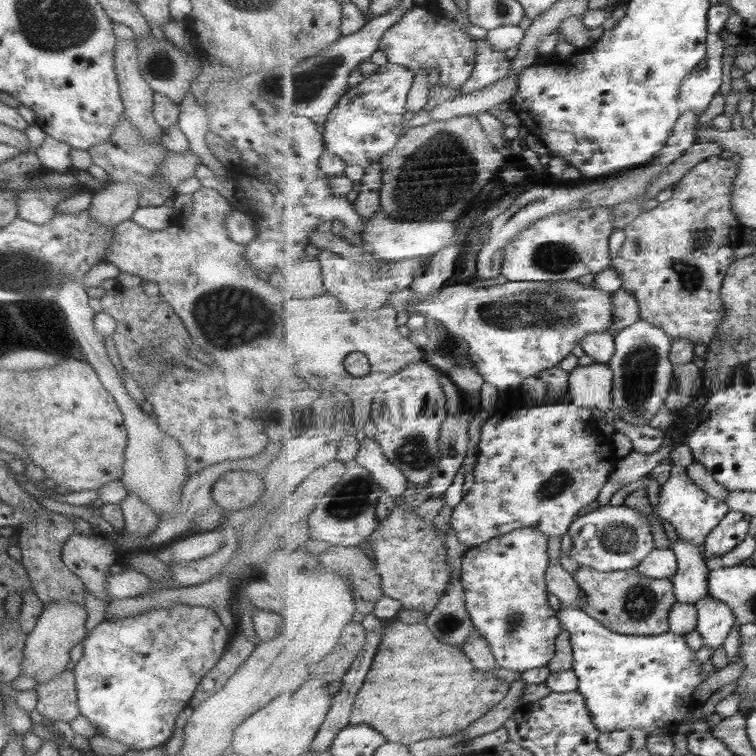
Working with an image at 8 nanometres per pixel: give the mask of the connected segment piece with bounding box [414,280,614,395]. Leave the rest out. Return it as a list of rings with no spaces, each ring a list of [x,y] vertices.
[[[561,280],[558,282],[509,282],[504,284],[496,285],[488,288],[475,288],[475,286],[470,286],[468,282],[457,282],[455,284],[447,284],[443,288],[434,292],[432,295],[425,297],[418,301],[414,306],[414,310],[426,317],[428,320],[439,320],[441,324],[448,330],[449,335],[455,337],[461,337],[463,340],[468,342],[470,346],[471,360],[475,362],[478,372],[486,380],[494,384],[495,387],[499,388],[500,394],[502,395],[505,391],[511,389],[521,388],[523,381],[527,380],[529,377],[535,376],[536,374],[542,373],[544,370],[557,367],[559,362],[563,358],[567,358],[573,350],[573,346],[580,344],[581,339],[586,337],[589,333],[595,331],[609,331],[612,330],[612,318],[614,313],[614,303],[613,294],[609,294],[605,290],[599,290],[599,287],[592,282],[589,286],[579,284],[578,280]]]

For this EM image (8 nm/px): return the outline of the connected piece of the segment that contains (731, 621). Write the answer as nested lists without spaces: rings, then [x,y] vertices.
[[[710,594],[701,598],[696,605],[698,609],[698,628],[696,630],[703,636],[705,646],[716,650],[719,646],[723,646],[723,642],[729,638],[729,634],[733,634],[737,627],[734,611],[726,602],[720,601]]]

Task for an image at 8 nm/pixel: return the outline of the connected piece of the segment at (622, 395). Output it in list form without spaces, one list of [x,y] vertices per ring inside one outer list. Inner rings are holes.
[[[644,320],[637,321],[615,335],[616,351],[608,364],[611,370],[614,370],[614,408],[621,415],[619,418],[631,426],[649,425],[649,422],[661,410],[661,406],[666,404],[672,389],[675,388],[675,367],[670,359],[672,342],[668,334],[661,330],[661,326],[653,326]]]

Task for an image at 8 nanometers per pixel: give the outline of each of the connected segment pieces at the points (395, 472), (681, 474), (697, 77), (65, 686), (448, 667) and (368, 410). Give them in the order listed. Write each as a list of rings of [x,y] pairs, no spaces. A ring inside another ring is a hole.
[[[364,437],[356,454],[355,463],[370,470],[373,478],[391,497],[395,498],[407,490],[409,481],[405,474],[385,456],[381,445],[374,438]]]
[[[672,465],[671,476],[659,492],[659,503],[657,511],[653,514],[659,520],[667,520],[677,530],[677,534],[685,540],[691,541],[700,547],[703,547],[707,537],[710,536],[713,529],[730,512],[730,506],[726,501],[720,501],[704,491],[702,487],[697,486],[688,475],[688,470],[679,465]]]
[[[709,32],[705,63],[691,72],[681,85],[679,98],[683,113],[695,111],[701,114],[719,94],[719,88],[723,84],[723,49],[724,43],[719,34]]]
[[[63,670],[58,676],[35,688],[35,710],[47,720],[69,722],[80,714],[76,703],[74,673]]]
[[[399,620],[394,624],[391,624],[391,626],[383,632],[383,640],[381,640],[381,644],[379,644],[379,652],[377,652],[377,656],[372,664],[369,674],[367,674],[363,688],[361,688],[361,691],[356,697],[356,703],[352,710],[350,724],[369,725],[370,727],[374,727],[375,730],[378,730],[387,741],[399,743],[401,746],[410,746],[414,742],[419,742],[420,740],[431,737],[453,736],[454,734],[460,733],[462,730],[469,728],[473,722],[478,721],[479,718],[485,716],[491,708],[498,705],[505,697],[507,697],[510,690],[510,686],[501,681],[501,679],[494,675],[489,675],[488,673],[477,670],[469,659],[469,656],[465,654],[460,646],[451,646],[440,642],[425,623],[403,623]]]
[[[325,291],[319,296],[294,299],[293,302],[287,298],[282,304],[282,315],[285,316],[285,328],[281,330],[281,332],[285,332],[282,336],[282,343],[285,346],[285,352],[290,352],[291,346],[294,348],[298,362],[296,364],[297,387],[302,400],[317,394],[329,395],[332,392],[341,391],[348,398],[355,400],[355,424],[357,424],[357,428],[361,430],[367,426],[371,422],[372,404],[382,382],[395,376],[402,368],[425,360],[425,350],[415,346],[410,338],[401,336],[399,324],[397,324],[397,312],[398,309],[394,306],[385,305],[378,311],[354,313],[344,309],[340,300],[329,291]],[[352,352],[362,352],[369,357],[372,364],[371,374],[357,378],[347,372],[344,362],[349,353]]]

